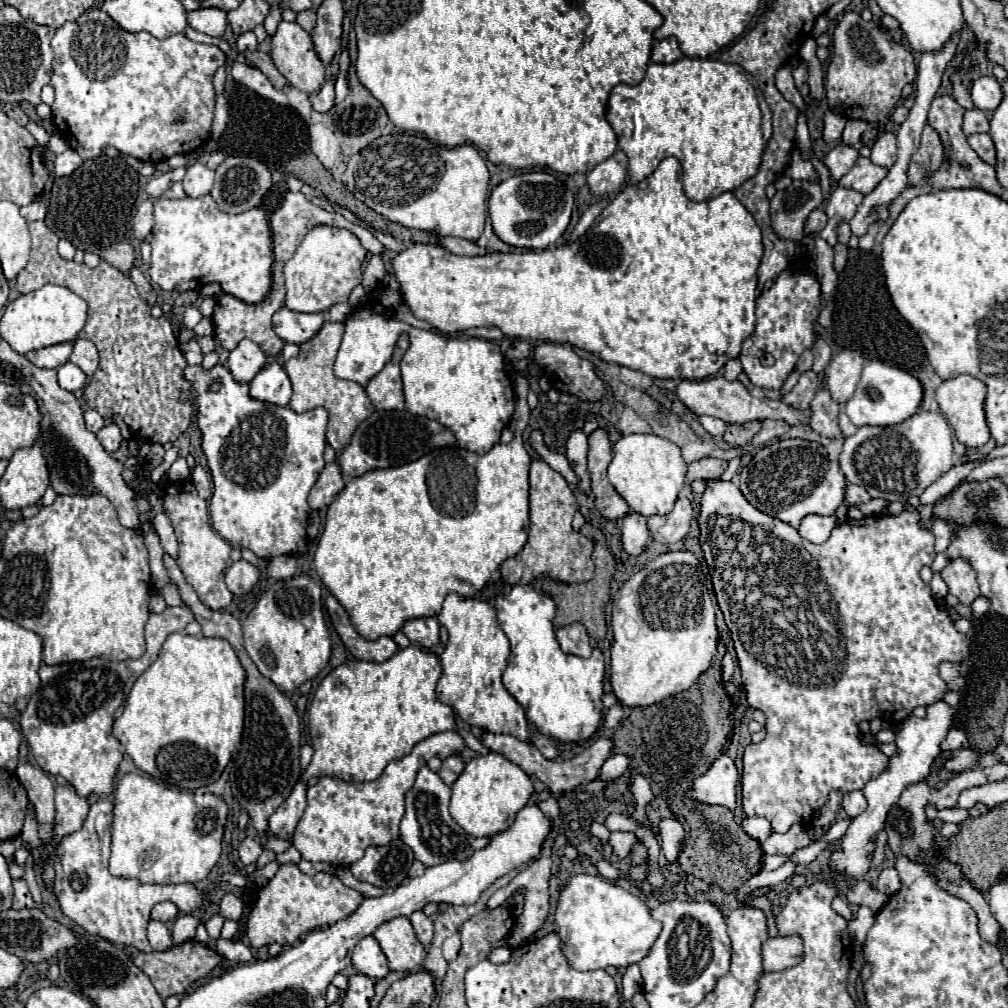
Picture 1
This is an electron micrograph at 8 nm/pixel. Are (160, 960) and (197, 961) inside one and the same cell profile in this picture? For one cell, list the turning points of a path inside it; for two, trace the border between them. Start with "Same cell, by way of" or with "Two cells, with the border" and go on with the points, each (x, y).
Same cell, by way of (179, 964)

